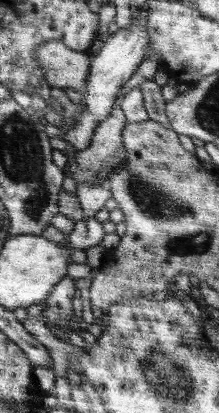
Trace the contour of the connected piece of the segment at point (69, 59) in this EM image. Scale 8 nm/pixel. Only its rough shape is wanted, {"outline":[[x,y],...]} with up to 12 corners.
{"outline":[[60,40],[38,46],[51,87],[83,91],[89,54]]}

